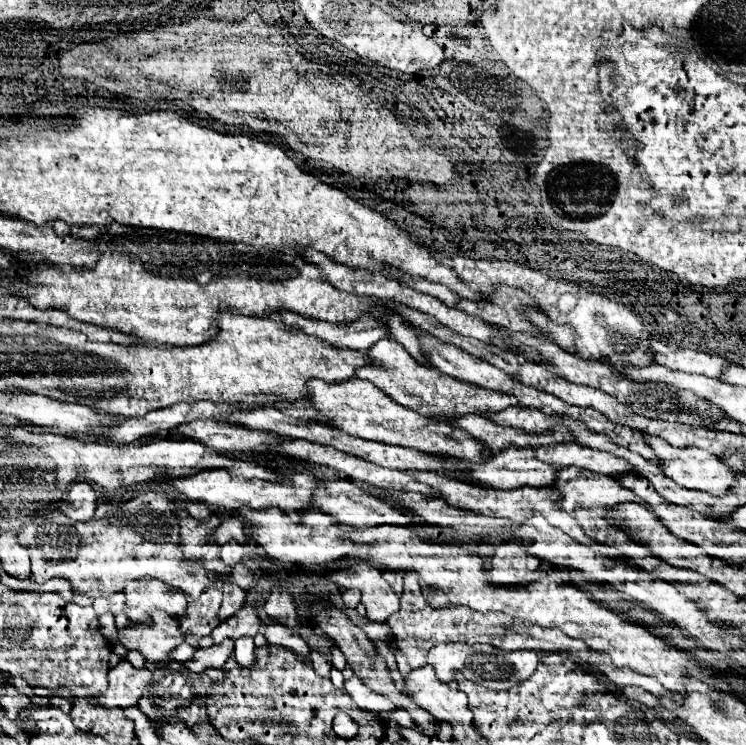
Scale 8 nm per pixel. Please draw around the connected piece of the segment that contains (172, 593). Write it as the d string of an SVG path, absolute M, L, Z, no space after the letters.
M143 579L143 581L131 581L125 589L125 597L127 597L127 609L125 615L133 621L133 623L147 623L147 611L151 609L161 609L169 615L179 615L181 611L185 611L185 591L171 587L165 581L159 579Z

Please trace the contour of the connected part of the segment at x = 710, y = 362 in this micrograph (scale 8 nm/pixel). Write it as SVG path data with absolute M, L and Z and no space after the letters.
M649 337L649 351L653 353L655 363L665 365L669 369L685 371L685 373L699 373L707 377L719 377L721 369L727 365L727 359L717 355L707 355L693 349L679 349L669 347L655 337Z

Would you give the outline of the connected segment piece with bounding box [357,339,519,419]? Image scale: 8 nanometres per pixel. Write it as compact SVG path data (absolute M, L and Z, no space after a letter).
M381 339L375 343L369 351L369 363L365 367L357 367L357 377L371 381L377 385L383 393L387 393L391 399L395 399L399 405L411 407L417 413L425 417L459 417L465 413L479 413L485 411L501 411L509 405L519 405L515 397L497 393L497 391L485 391L473 383L465 383L453 377L447 377L437 367L431 367L427 363L417 363L401 343L393 339Z

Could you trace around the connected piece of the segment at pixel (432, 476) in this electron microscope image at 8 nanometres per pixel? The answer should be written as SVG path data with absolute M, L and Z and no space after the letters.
M407 471L413 473L415 479L419 479L425 485L437 487L437 491L441 493L441 497L451 505L451 507L459 507L459 509L469 509L487 517L505 517L511 519L515 523L523 523L525 519L529 519L535 511L540 512L548 523L554 527L561 529L572 539L586 545L596 544L596 541L588 537L582 527L577 523L576 519L567 512L561 511L557 504L559 502L559 491L553 487L521 487L517 491L497 491L497 489L487 489L487 487L479 487L473 483L465 483L461 479L449 479L443 475L437 475L437 471Z

